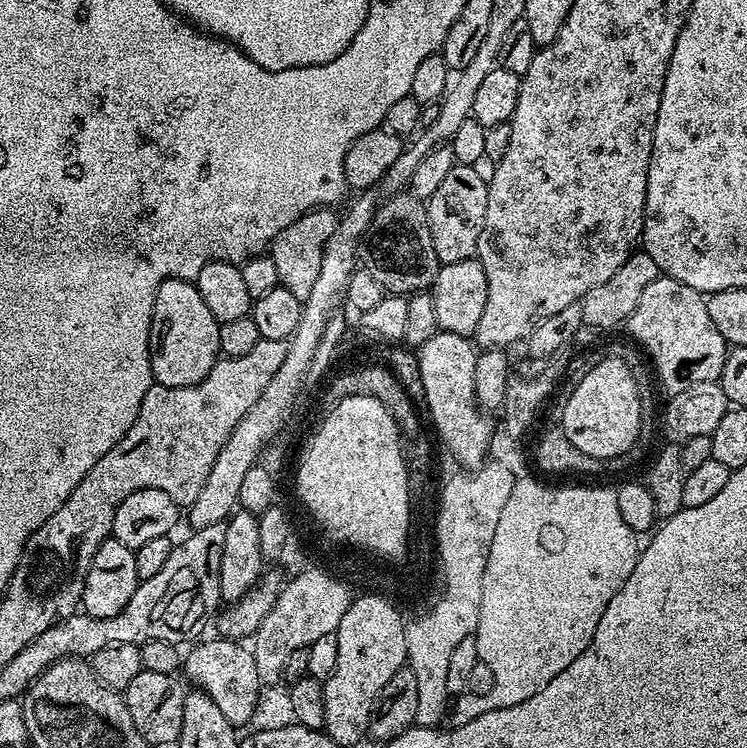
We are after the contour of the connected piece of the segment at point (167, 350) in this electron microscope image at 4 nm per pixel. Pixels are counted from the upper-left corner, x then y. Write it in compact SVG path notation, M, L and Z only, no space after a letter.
M164 280L158 286L158 294L154 302L152 315L152 379L167 388L194 386L210 374L210 370L221 355L218 334L220 323L210 314L206 302L202 302L202 294L198 294L195 283L191 280Z

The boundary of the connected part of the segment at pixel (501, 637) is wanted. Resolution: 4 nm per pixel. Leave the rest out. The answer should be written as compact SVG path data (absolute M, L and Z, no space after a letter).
M517 479L514 490L510 490L510 498L506 498L506 506L502 506L502 514L498 517L498 526L494 529L494 538L488 547L486 558L486 570L482 574L482 602L478 614L478 626L475 630L476 645L480 660L490 666L494 674L493 690L485 696L472 696L460 694L451 701L450 720L453 725L465 724L478 714L486 714L490 710L502 710L506 706L518 706L518 702L526 702L527 696L539 696L542 686L548 685L551 680L556 680L558 674L566 670L582 654L582 650L588 649L594 638L594 630L598 630L598 618L602 618L602 610L614 598L614 594L630 578L630 570L634 570L636 559L640 557L642 548L638 543L637 533L626 526L626 521L618 510L618 498L616 488L551 488L548 484L539 484L536 480Z

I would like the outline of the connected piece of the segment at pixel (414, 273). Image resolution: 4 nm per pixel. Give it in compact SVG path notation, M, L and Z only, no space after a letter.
M392 194L385 200L388 201L385 204L383 201L377 207L372 221L364 231L364 237L360 239L360 245L356 251L359 267L366 269L388 294L415 294L431 289L442 265L438 254L434 254L434 242L430 238L427 207L414 194Z

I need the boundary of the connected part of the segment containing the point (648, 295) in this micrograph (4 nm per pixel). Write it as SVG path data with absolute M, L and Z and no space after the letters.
M661 274L654 282L650 282L650 286L646 286L626 328L648 351L661 382L668 390L682 390L686 382L719 381L730 346L722 334L718 334L714 321L710 319L705 293Z

